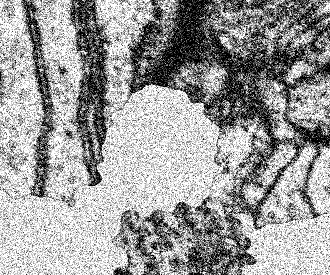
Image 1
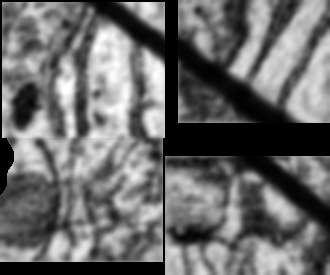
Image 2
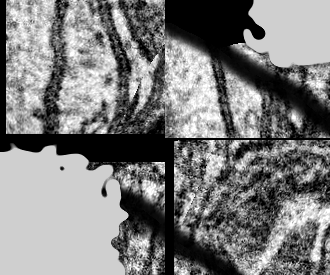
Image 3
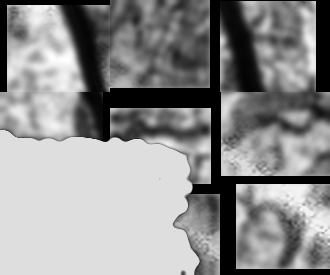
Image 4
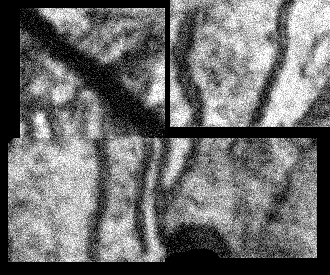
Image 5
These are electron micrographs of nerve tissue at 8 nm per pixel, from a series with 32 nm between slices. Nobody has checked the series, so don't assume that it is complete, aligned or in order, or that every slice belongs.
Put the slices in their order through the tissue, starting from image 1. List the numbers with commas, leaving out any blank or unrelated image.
1, 2, 3, 4, 5

